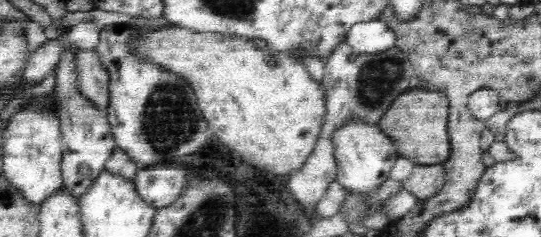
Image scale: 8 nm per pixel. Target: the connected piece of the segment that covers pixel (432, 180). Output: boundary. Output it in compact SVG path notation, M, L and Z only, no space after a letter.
M416 165L412 173L403 181L408 190L418 201L424 201L437 194L444 185L444 168L442 165Z

